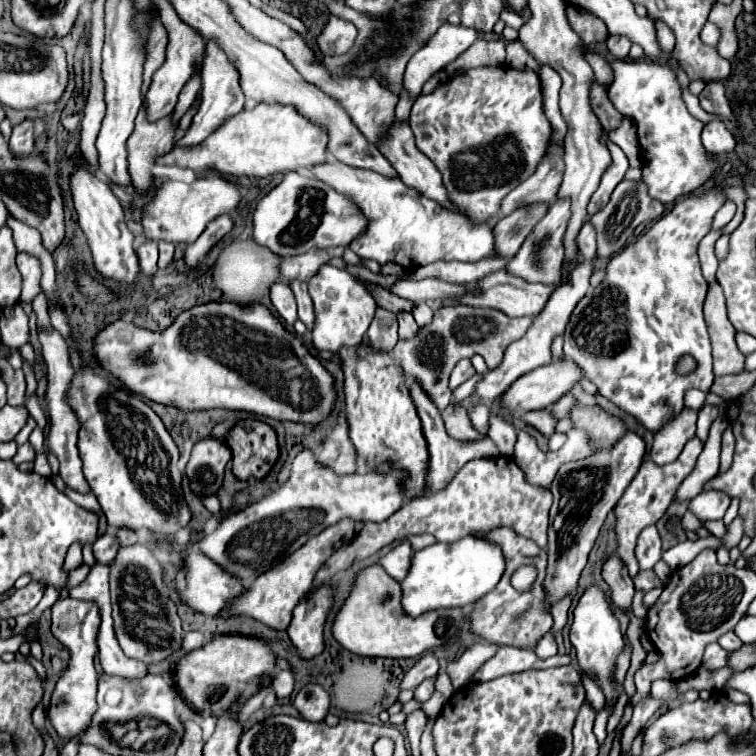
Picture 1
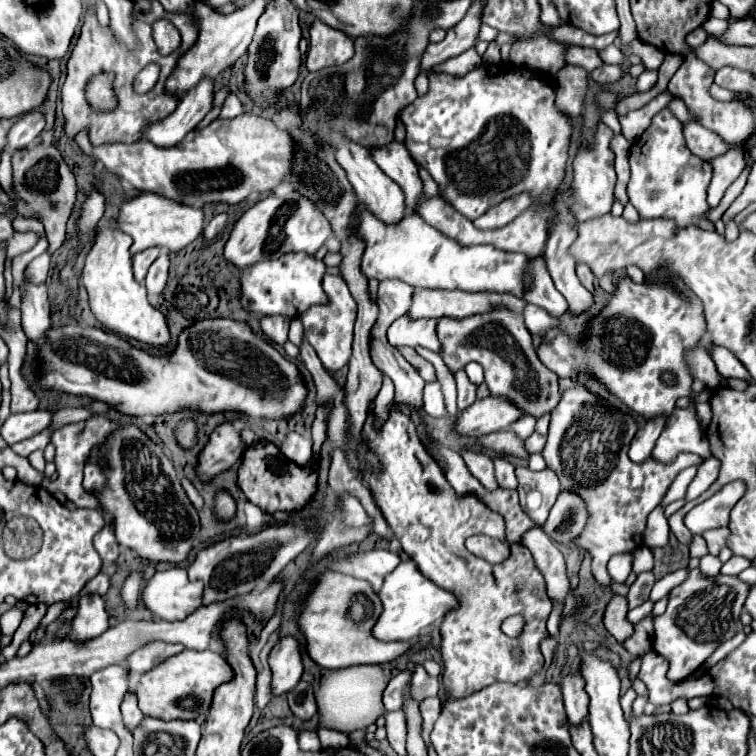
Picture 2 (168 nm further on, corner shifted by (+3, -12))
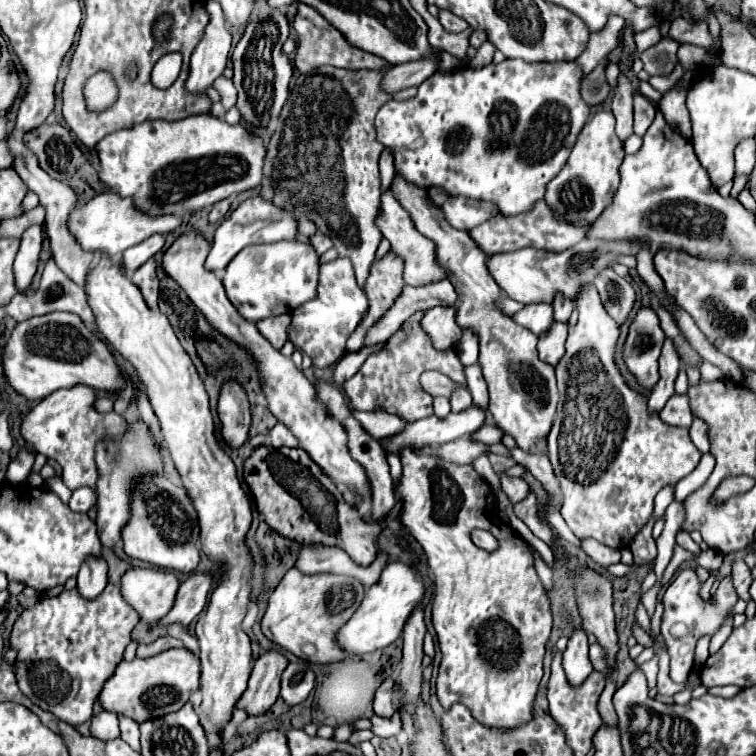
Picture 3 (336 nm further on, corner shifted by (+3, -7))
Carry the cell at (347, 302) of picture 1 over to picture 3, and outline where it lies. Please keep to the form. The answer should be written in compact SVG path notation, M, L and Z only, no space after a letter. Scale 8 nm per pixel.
M334 259L328 263L320 263L320 281L316 287L316 299L296 307L292 311L290 325L290 341L296 349L306 353L314 367L330 367L334 365L346 351L346 341L356 325L368 311L368 299L364 289L358 285L354 277L354 269L350 259Z

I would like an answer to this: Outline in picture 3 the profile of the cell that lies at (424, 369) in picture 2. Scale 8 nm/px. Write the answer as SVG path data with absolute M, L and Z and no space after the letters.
M430 371L430 373L424 373L420 377L420 385L422 385L422 391L426 391L428 395L432 397L448 397L452 395L452 391L456 389L466 389L464 385L460 383L454 383L450 377L442 375L442 373L436 373L436 371Z

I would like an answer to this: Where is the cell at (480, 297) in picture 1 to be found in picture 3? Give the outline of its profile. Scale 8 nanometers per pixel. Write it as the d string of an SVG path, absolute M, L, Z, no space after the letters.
M438 281L438 283L428 283L428 285L418 285L410 287L406 285L394 305L370 327L364 339L364 347L384 343L390 339L394 331L400 329L400 325L416 311L426 311L430 307L438 305L454 305L456 303L456 289L450 281Z

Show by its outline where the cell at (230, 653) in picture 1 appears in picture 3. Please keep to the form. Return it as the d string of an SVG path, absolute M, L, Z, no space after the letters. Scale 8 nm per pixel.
M168 649L154 657L134 661L120 661L114 669L114 675L106 679L98 701L104 711L112 711L116 715L132 717L138 723L146 719L160 719L166 713L178 711L198 689L200 679L200 661L188 649Z

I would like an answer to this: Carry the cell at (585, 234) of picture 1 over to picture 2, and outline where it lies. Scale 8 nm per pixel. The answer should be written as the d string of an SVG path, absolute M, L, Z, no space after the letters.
M578 264L578 266L576 266L576 274L578 274L580 282L582 282L588 290L592 290L592 284L594 284L594 274L592 274L592 270L590 270L586 264Z

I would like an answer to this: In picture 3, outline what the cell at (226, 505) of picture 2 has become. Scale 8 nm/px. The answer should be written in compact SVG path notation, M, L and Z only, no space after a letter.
M102 255L100 263L88 273L86 293L96 315L100 335L114 351L132 363L138 381L146 389L152 409L160 421L164 443L180 473L184 491L190 495L198 513L202 551L212 563L224 565L222 581L212 591L208 607L196 623L202 661L202 725L206 735L220 733L230 721L242 691L246 691L252 671L250 639L240 627L248 611L250 575L254 569L254 557L246 545L246 533L252 523L252 503L236 475L236 465L216 439L208 393L192 359L180 347L168 317L160 311L152 311L144 303L140 289L126 277L122 263L112 261L108 255Z

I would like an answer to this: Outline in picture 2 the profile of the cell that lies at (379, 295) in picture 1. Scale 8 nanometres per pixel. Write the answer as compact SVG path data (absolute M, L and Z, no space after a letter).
M400 316L394 320L392 330L388 330L388 340L394 348L400 346L424 346L434 352L440 350L440 342L436 338L436 320L434 318L422 318L422 320L410 320L410 316Z

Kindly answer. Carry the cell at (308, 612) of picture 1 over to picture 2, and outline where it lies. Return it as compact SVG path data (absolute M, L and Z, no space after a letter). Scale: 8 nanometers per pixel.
M284 636L270 654L270 668L272 668L272 692L274 696L280 696L284 692L290 692L294 684L300 682L304 672L302 662L302 646L296 638Z

